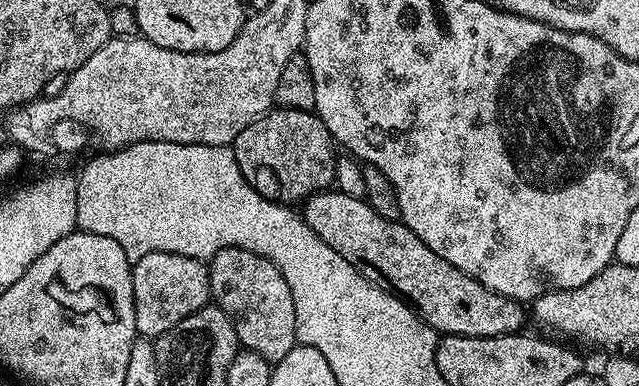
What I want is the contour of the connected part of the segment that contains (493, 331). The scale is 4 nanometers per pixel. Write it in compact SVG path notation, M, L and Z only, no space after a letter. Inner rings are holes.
M323 190L302 203L301 216L337 256L345 256L365 280L394 292L417 311L427 325L440 335L496 338L499 334L518 334L524 307L514 298L506 298L441 260L429 244L417 240L402 221L373 212L370 202L345 196L340 190Z

